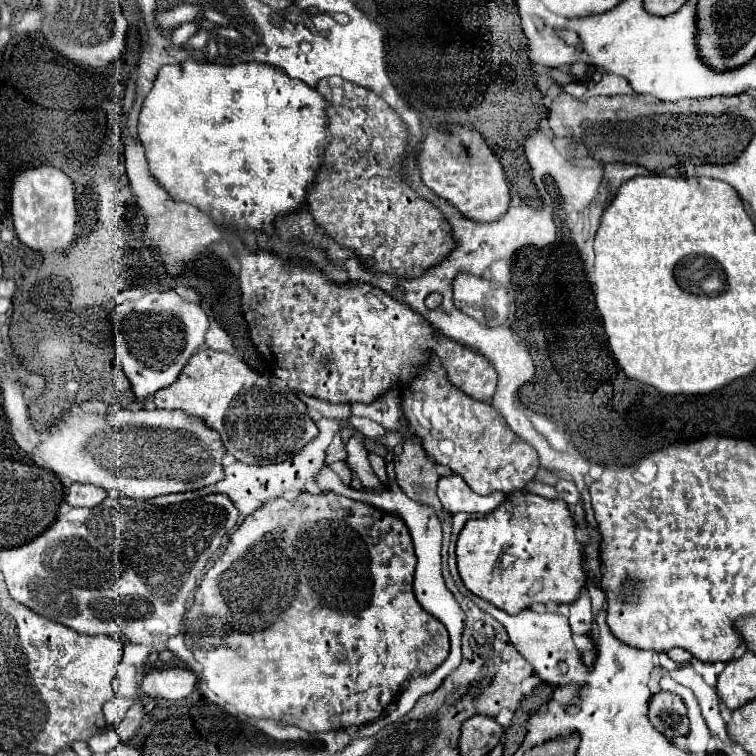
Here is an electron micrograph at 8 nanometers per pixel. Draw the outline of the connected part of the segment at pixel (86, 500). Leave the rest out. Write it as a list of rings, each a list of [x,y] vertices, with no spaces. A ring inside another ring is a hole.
[[[74,483],[66,493],[66,501],[72,507],[96,507],[104,501],[104,497],[106,497],[104,489],[94,485],[80,485],[80,483]]]

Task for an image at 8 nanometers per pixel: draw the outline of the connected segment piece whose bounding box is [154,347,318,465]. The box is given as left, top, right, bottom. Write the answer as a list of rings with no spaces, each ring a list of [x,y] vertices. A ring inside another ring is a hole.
[[[208,347],[188,359],[176,383],[154,393],[154,405],[158,409],[184,409],[202,417],[220,433],[226,451],[248,465],[290,459],[318,433],[314,421],[306,417],[304,403],[288,387],[252,371],[232,353],[218,353]]]

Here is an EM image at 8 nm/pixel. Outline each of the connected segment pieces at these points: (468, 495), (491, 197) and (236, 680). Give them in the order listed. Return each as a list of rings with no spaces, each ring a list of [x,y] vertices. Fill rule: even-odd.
[[[454,473],[440,479],[438,497],[446,513],[490,513],[506,499],[504,493],[490,493],[486,497],[478,495],[468,487],[468,483],[460,475]]]
[[[452,127],[450,133],[430,129],[418,153],[418,167],[422,183],[430,187],[438,197],[458,207],[462,215],[470,219],[492,221],[508,209],[510,195],[504,171],[492,151],[488,151],[482,135],[470,127]]]
[[[332,491],[328,493],[300,493],[294,501],[286,499],[274,499],[270,503],[264,503],[258,507],[254,513],[250,513],[240,527],[232,533],[230,545],[226,551],[216,559],[214,567],[208,569],[204,575],[196,597],[194,605],[188,613],[188,625],[186,625],[186,645],[194,653],[196,661],[204,667],[204,681],[206,685],[222,697],[226,703],[234,705],[240,713],[244,713],[246,718],[258,721],[258,719],[272,719],[272,721],[282,721],[286,725],[300,727],[308,733],[318,733],[318,731],[334,731],[334,729],[344,729],[344,727],[358,727],[362,723],[368,723],[372,719],[378,719],[382,711],[392,703],[402,687],[402,683],[420,667],[422,673],[434,671],[450,653],[450,643],[448,643],[448,631],[446,627],[434,619],[430,613],[426,613],[420,603],[414,597],[412,591],[412,575],[416,567],[416,555],[412,547],[412,539],[408,533],[408,527],[398,515],[378,511],[376,507],[354,501],[342,495],[336,495]],[[320,525],[330,525],[328,533],[320,533]],[[200,611],[216,611],[212,617],[214,621],[198,621],[194,623],[194,615],[200,615]],[[228,623],[236,623],[236,631],[228,629]]]

